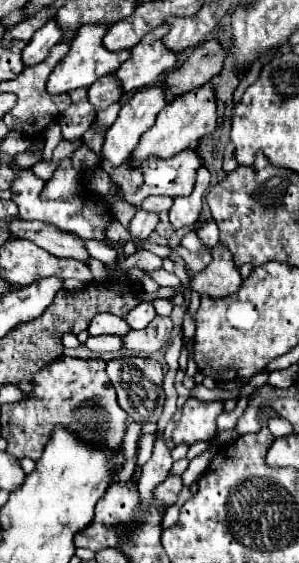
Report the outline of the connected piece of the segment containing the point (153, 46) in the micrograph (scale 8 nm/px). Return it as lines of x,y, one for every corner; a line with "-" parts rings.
166,23
162,27
152,29
152,33
148,33
132,49
130,59
124,61
120,65
120,69
114,73
122,81
124,91
130,91
134,87
154,85
158,81
162,81
164,73
176,65
178,55
174,51
170,51
162,41
168,31
170,29

